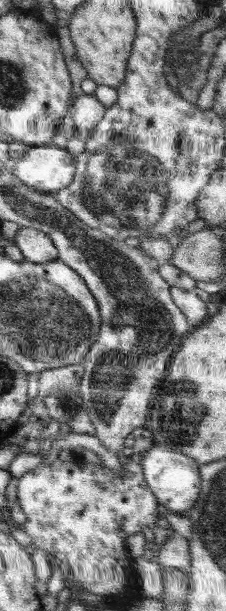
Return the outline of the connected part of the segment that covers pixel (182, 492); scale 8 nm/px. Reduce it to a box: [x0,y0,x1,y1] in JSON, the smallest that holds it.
[142,446,201,515]

